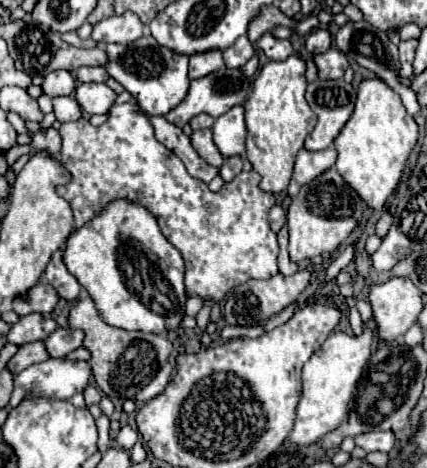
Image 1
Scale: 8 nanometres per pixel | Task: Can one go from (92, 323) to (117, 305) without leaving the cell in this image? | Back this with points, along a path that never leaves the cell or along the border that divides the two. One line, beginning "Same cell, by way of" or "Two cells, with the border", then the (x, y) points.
Two cells, with the border (89, 296), (95, 302), (102, 318), (112, 326), (129, 331), (167, 334)

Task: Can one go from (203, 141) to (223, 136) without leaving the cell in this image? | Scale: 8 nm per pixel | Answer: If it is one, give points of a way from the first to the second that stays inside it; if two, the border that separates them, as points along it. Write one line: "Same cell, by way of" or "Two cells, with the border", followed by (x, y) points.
Two cells, with the border (212, 128), (213, 141), (215, 142), (217, 149), (219, 149), (219, 151), (221, 152), (221, 155), (224, 157), (224, 160)

